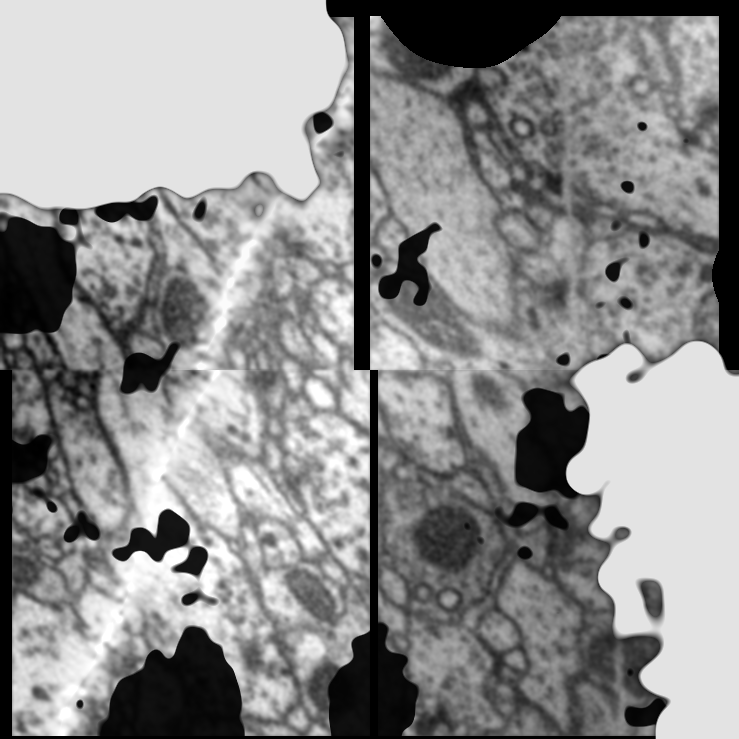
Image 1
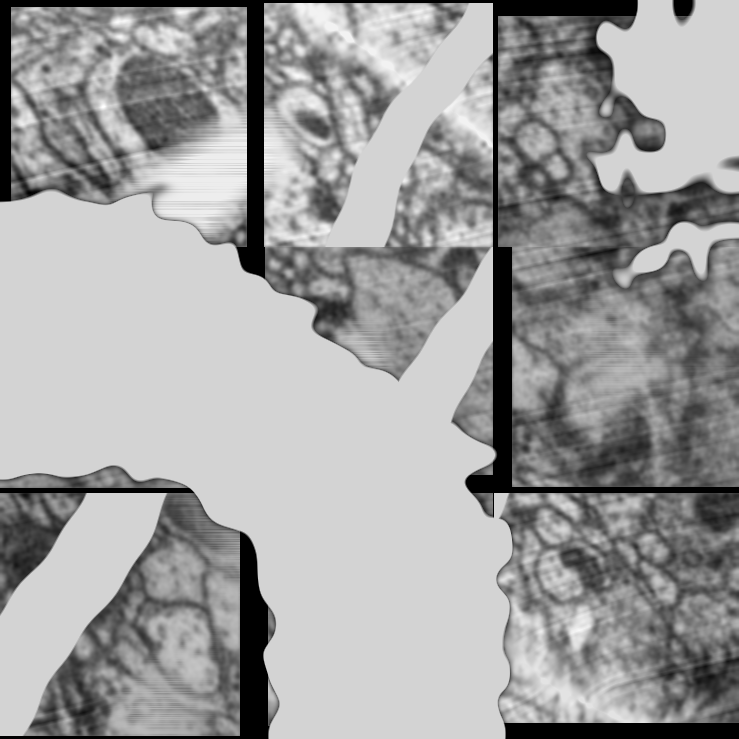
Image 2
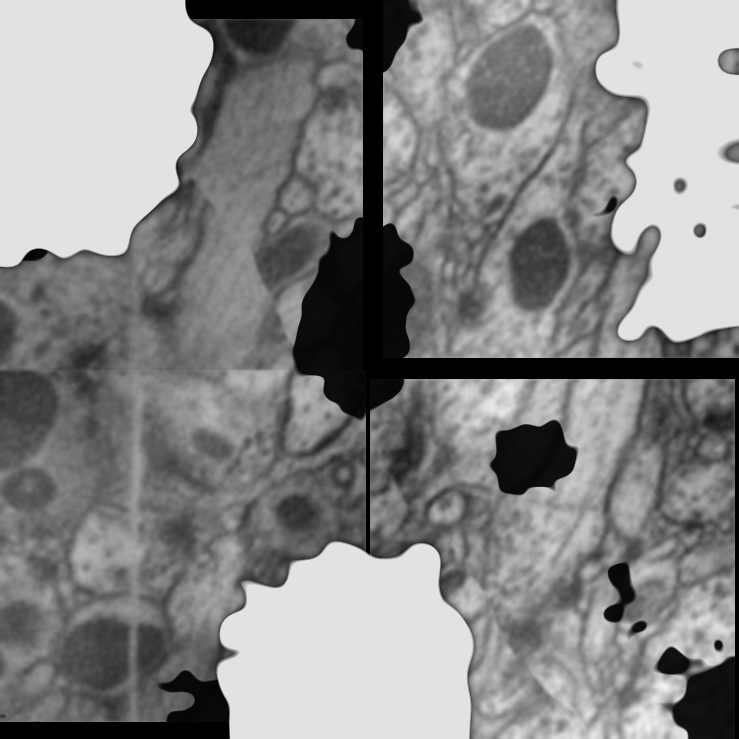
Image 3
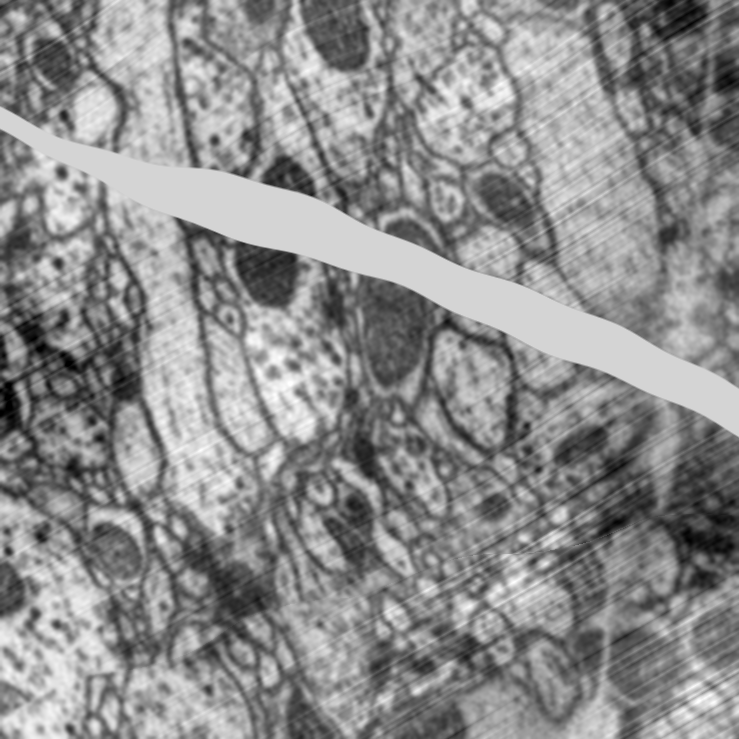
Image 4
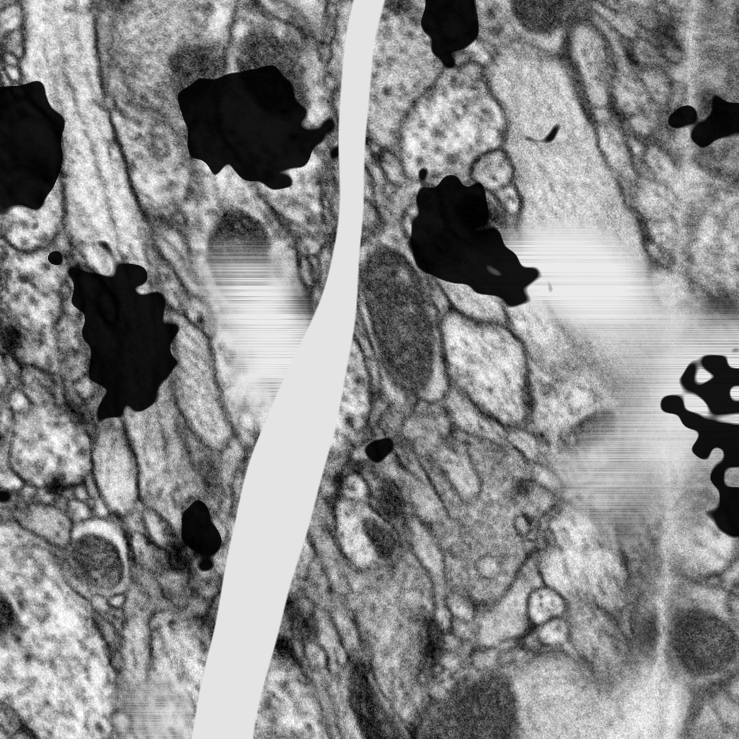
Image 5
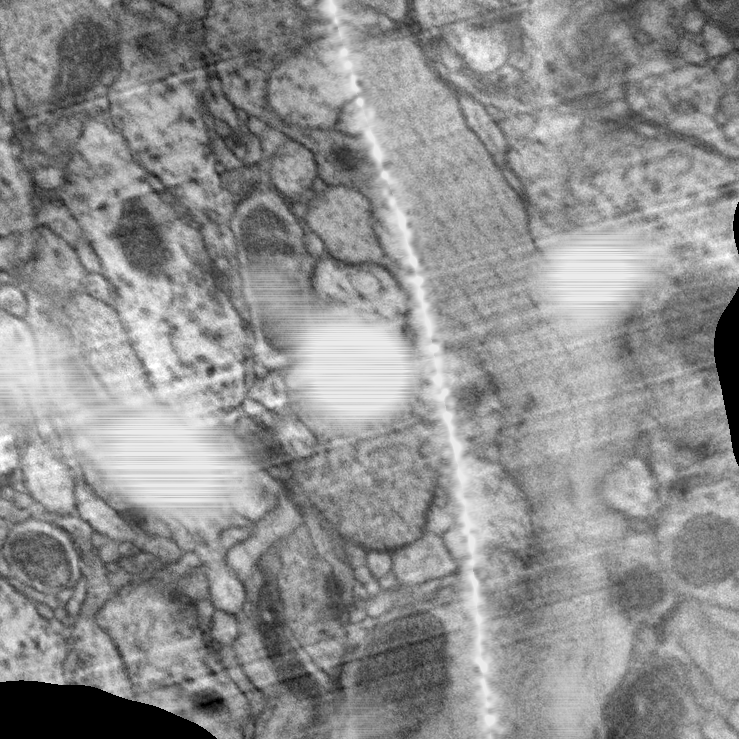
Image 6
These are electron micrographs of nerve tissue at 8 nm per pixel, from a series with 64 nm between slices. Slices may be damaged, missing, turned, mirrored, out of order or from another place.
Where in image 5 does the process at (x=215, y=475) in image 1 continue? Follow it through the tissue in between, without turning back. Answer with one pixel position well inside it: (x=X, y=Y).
(x=197, y=399)

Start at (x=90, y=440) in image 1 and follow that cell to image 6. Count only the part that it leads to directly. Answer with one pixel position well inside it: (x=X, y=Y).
(x=45, y=479)

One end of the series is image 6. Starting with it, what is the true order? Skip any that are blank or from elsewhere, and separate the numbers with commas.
6, 5, 4, 3, 2, 1

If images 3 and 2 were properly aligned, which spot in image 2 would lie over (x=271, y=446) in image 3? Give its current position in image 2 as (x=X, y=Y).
(x=517, y=442)

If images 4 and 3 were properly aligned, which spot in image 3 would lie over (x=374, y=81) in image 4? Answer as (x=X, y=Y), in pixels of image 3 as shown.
(x=463, y=125)

